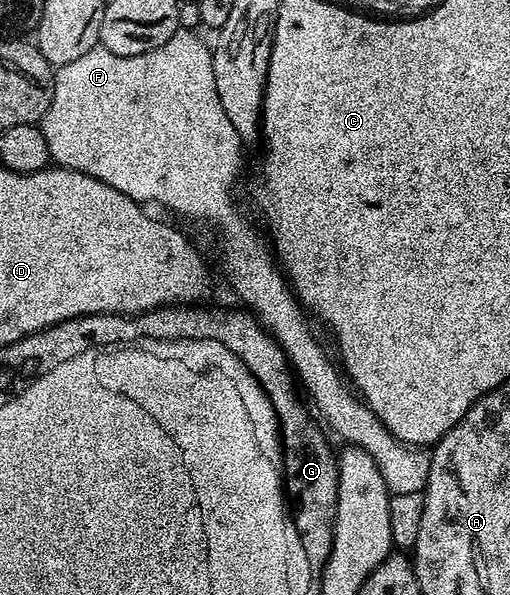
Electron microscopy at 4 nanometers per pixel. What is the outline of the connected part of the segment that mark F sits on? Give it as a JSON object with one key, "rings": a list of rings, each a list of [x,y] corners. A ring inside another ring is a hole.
{"rings":[[[179,30],[171,34],[163,46],[155,46],[155,50],[134,56],[111,54],[111,50],[98,46],[87,50],[83,58],[75,58],[75,62],[60,65],[53,78],[53,101],[39,122],[43,138],[47,138],[50,161],[56,167],[70,168],[91,178],[99,178],[99,182],[115,186],[119,194],[127,194],[127,198],[142,206],[162,204],[167,211],[177,216],[210,224],[221,239],[221,268],[230,286],[237,291],[238,298],[246,304],[242,305],[253,319],[281,347],[292,375],[297,375],[298,382],[313,399],[318,414],[325,419],[324,427],[345,440],[341,442],[346,445],[367,450],[367,454],[375,458],[375,466],[379,466],[379,474],[383,474],[383,482],[394,497],[424,493],[427,474],[431,474],[430,453],[424,447],[395,439],[391,430],[387,430],[375,413],[359,399],[338,365],[331,356],[329,361],[328,354],[313,337],[309,329],[310,317],[294,296],[266,237],[257,236],[256,230],[233,205],[233,187],[241,172],[243,141],[235,126],[231,126],[231,118],[227,118],[223,102],[219,102],[219,90],[215,90],[212,47],[208,43],[205,45],[197,35],[193,30]]]}

